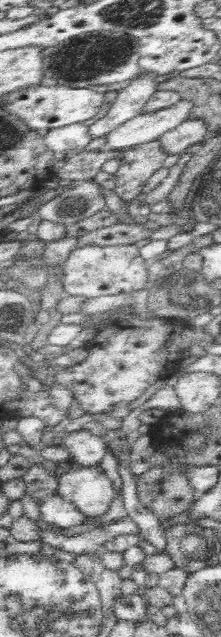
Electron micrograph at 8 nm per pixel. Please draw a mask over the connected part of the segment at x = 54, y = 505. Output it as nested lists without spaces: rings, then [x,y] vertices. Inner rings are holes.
[[[55,495],[50,498],[43,498],[38,504],[40,516],[45,522],[60,529],[79,526],[85,522],[87,517],[78,512],[78,508],[63,496]]]

